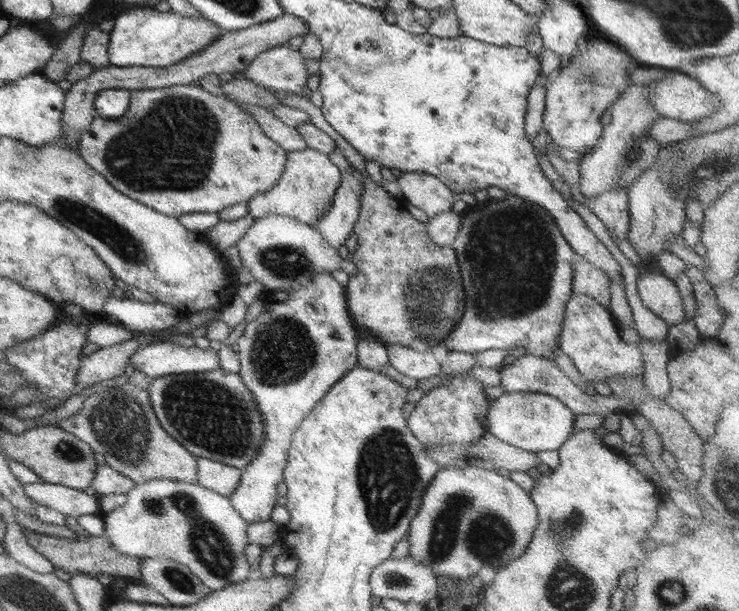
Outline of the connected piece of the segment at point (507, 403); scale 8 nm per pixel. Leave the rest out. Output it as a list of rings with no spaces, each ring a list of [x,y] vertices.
[[[513,392],[491,401],[486,430],[502,442],[534,453],[558,451],[573,433],[575,415],[560,400],[535,392]]]

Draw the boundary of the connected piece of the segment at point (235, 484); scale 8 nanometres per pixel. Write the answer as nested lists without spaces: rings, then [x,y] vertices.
[[[196,457],[198,465],[197,482],[226,498],[239,487],[243,469],[228,466],[209,458]]]

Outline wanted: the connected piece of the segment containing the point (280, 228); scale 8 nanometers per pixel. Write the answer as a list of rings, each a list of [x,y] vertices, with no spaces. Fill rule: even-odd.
[[[271,214],[266,218],[255,219],[236,243],[242,267],[264,287],[264,291],[283,290],[290,292],[310,285],[322,272],[342,270],[347,275],[356,274],[356,265],[351,260],[340,256],[322,234],[313,226],[300,222],[295,218]]]

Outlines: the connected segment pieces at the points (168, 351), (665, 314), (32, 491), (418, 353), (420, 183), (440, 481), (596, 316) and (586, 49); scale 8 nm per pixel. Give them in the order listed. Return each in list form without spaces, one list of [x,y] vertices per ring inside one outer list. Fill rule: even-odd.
[[[160,341],[137,349],[128,362],[129,371],[144,372],[148,380],[170,374],[210,372],[218,368],[218,352],[214,349],[183,348],[171,341]]]
[[[660,274],[644,276],[644,278],[638,280],[638,294],[639,292],[644,306],[656,314],[658,318],[664,319],[669,326],[686,321],[684,301],[675,282],[672,282],[672,279],[668,280],[666,276],[660,276]]]
[[[45,482],[23,483],[22,489],[33,502],[57,510],[68,518],[77,518],[85,514],[103,515],[98,496],[88,496],[82,490]]]
[[[391,345],[387,355],[392,367],[414,380],[442,374],[440,363],[430,350]]]
[[[402,173],[396,181],[405,196],[403,203],[424,210],[430,218],[452,211],[457,196],[434,175]]]
[[[474,465],[461,469],[441,468],[427,487],[427,494],[423,494],[419,511],[410,521],[407,534],[409,556],[418,564],[429,566],[437,576],[462,579],[477,577],[482,566],[488,565],[496,570],[524,555],[538,526],[537,514],[537,506],[529,492],[513,480],[502,478],[494,469],[478,468]]]
[[[574,295],[566,305],[564,321],[558,346],[562,352],[572,360],[578,372],[582,375],[586,386],[587,395],[594,396],[598,393],[594,389],[594,381],[607,383],[612,377],[623,377],[624,375],[642,375],[648,370],[643,366],[640,355],[640,343],[626,345],[619,336],[620,327],[614,323],[609,310],[598,305],[594,299],[586,295]]]
[[[587,38],[583,41],[578,52],[564,60],[564,66],[556,70],[556,74],[543,78],[546,89],[545,110],[543,112],[543,128],[551,136],[551,142],[578,151],[580,154],[588,152],[600,140],[603,133],[603,124],[600,117],[622,96],[622,93],[629,87],[630,70],[639,64],[624,50],[609,40]]]

